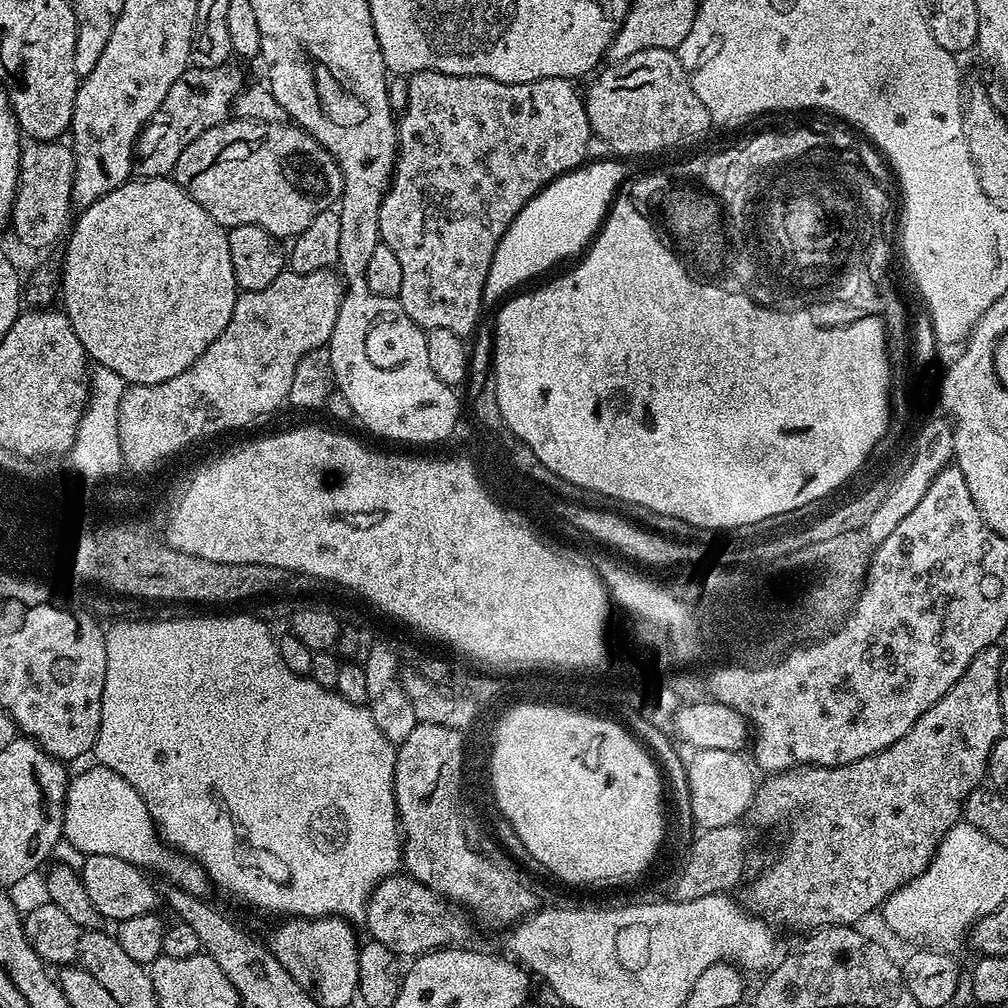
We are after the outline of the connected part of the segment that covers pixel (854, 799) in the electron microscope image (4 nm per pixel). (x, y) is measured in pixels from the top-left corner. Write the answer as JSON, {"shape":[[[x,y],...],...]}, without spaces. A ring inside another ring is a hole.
{"shape":[[[996,646],[974,654],[974,662],[966,666],[962,678],[958,678],[958,682],[954,682],[954,686],[950,686],[950,690],[946,690],[946,694],[942,694],[942,698],[938,698],[938,702],[934,702],[934,706],[930,706],[930,710],[926,710],[926,714],[922,714],[922,718],[918,718],[918,722],[914,722],[914,726],[910,726],[910,730],[906,730],[902,738],[898,738],[898,742],[886,746],[886,750],[878,754],[870,754],[858,762],[833,768],[819,768],[817,764],[805,764],[785,772],[771,773],[767,778],[761,779],[756,789],[756,798],[752,801],[751,815],[760,816],[764,824],[777,824],[784,831],[784,845],[780,848],[780,857],[769,868],[767,865],[759,875],[747,881],[743,889],[745,890],[743,903],[747,911],[777,929],[789,928],[792,932],[804,932],[807,928],[819,930],[834,924],[856,926],[861,923],[859,920],[863,916],[870,915],[875,908],[877,911],[903,884],[909,884],[914,878],[918,878],[918,874],[926,871],[936,856],[944,835],[961,819],[968,795],[985,783],[990,754],[1001,736],[1005,735],[1006,721],[1002,718],[1000,705],[1000,667],[1005,658],[1005,653]]]}

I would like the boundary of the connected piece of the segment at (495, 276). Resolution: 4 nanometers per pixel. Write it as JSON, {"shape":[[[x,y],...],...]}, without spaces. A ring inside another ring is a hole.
{"shape":[[[616,158],[585,163],[574,172],[565,172],[546,185],[533,200],[526,202],[523,210],[510,222],[506,234],[502,234],[498,250],[494,250],[494,262],[490,262],[484,283],[485,305],[503,301],[524,286],[519,284],[542,275],[559,260],[564,260],[575,252],[583,253],[589,247],[626,179],[624,168],[619,163],[623,164]]]}

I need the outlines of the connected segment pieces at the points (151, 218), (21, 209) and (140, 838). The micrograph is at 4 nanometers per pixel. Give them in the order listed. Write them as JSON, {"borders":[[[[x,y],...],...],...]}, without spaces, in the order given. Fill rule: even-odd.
{"borders":[[[[149,176],[147,178],[132,178],[127,184],[118,186],[114,190],[110,190],[110,194],[106,194],[102,198],[98,198],[89,208],[83,209],[79,213],[81,216],[75,217],[74,223],[71,225],[70,231],[66,236],[66,245],[68,249],[64,252],[64,305],[62,311],[68,317],[68,321],[74,326],[74,334],[78,334],[78,342],[82,342],[84,351],[99,367],[114,370],[114,374],[118,374],[125,382],[129,384],[157,384],[158,382],[166,382],[170,378],[178,378],[178,374],[182,374],[182,370],[190,367],[194,361],[204,351],[206,346],[210,346],[210,342],[214,342],[214,338],[218,338],[218,334],[222,334],[222,330],[226,330],[226,322],[230,322],[230,314],[234,314],[234,302],[238,295],[236,287],[236,279],[234,278],[234,262],[230,262],[230,242],[228,241],[228,232],[218,222],[214,222],[214,218],[210,218],[210,214],[206,214],[206,210],[202,210],[202,206],[198,206],[198,202],[194,202],[194,198],[190,198],[190,194],[186,194],[186,190],[182,190],[182,186],[176,184],[175,179],[165,178],[163,176]]],[[[37,140],[21,147],[18,186],[10,217],[10,229],[18,243],[28,248],[48,248],[65,239],[70,228],[68,208],[73,207],[75,169],[76,156],[71,147],[60,140]]],[[[91,766],[85,772],[80,772],[68,781],[66,798],[64,799],[64,834],[63,839],[69,840],[74,847],[84,856],[97,856],[98,854],[110,854],[110,858],[122,858],[122,862],[130,862],[136,868],[149,870],[153,868],[161,872],[163,878],[169,884],[177,884],[182,890],[201,898],[207,897],[210,889],[210,881],[204,869],[196,861],[191,860],[183,852],[168,847],[156,831],[156,824],[152,816],[146,810],[146,802],[142,802],[142,794],[122,778],[122,774],[114,774],[114,770]]]]}

